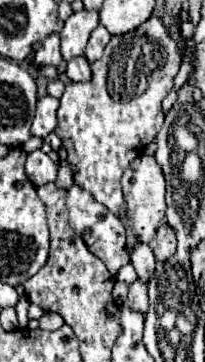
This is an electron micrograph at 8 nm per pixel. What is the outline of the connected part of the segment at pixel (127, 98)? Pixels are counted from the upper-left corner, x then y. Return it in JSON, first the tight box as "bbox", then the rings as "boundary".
{"bbox":[56,16,182,218],"boundary":[[[150,16],[140,28],[136,28],[130,38],[124,40],[122,36],[112,36],[110,44],[104,50],[104,56],[90,64],[92,68],[92,80],[88,82],[70,82],[60,98],[58,108],[58,126],[56,136],[62,140],[64,148],[68,150],[68,162],[76,170],[74,182],[82,186],[84,190],[92,192],[98,202],[108,206],[110,212],[114,212],[118,218],[126,216],[126,202],[122,198],[120,178],[130,160],[154,140],[158,130],[164,122],[162,112],[162,100],[168,96],[168,92],[174,88],[174,78],[180,70],[182,56],[178,52],[176,40],[168,34],[166,26],[160,18]]]}

